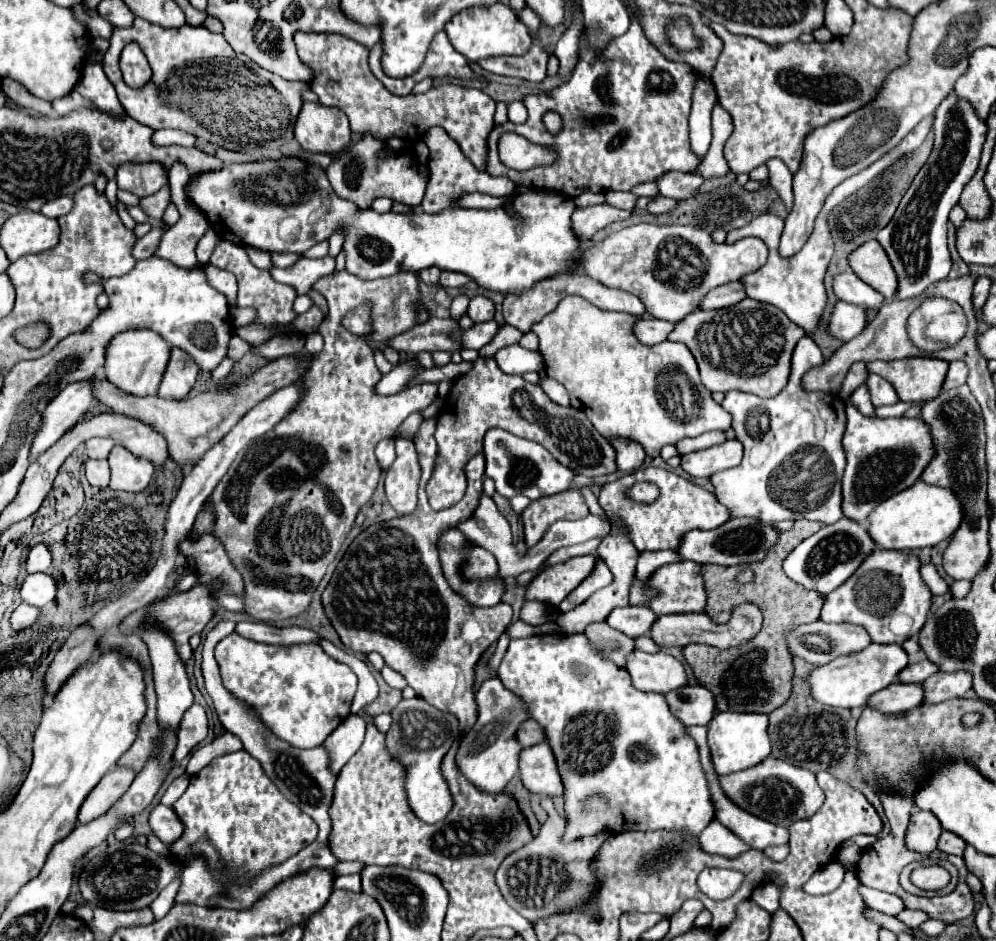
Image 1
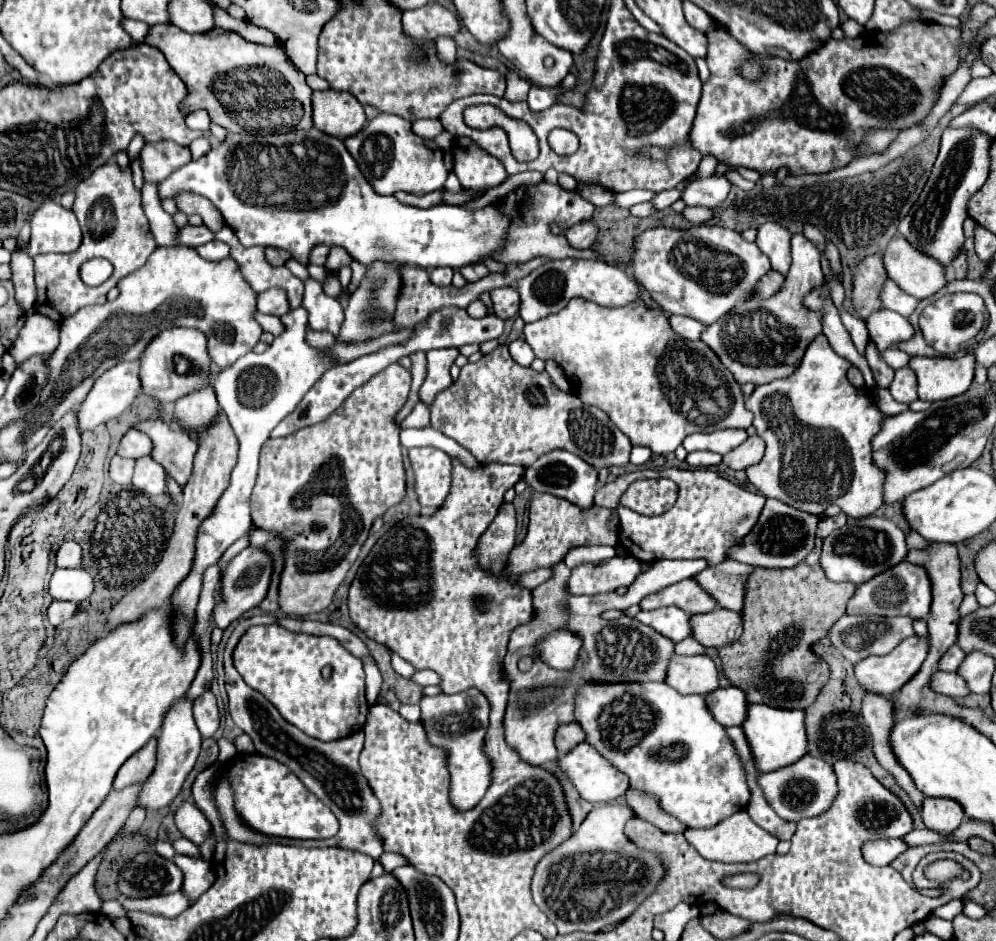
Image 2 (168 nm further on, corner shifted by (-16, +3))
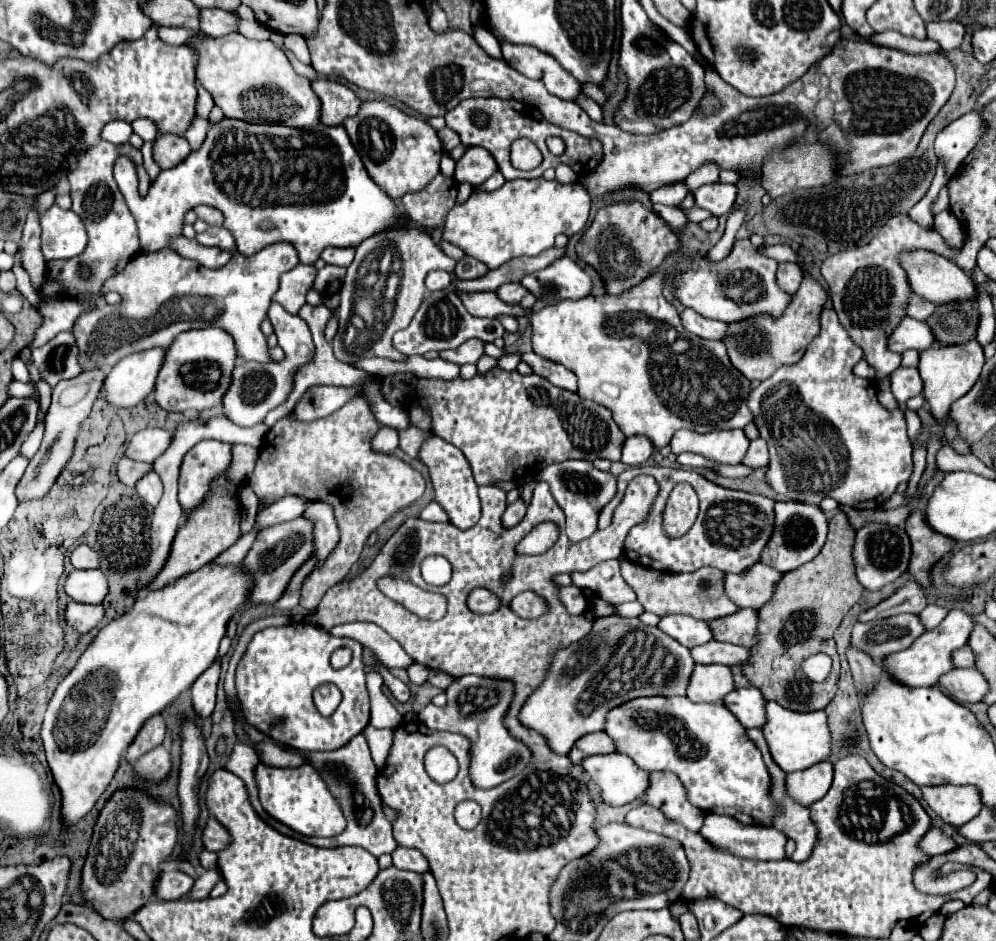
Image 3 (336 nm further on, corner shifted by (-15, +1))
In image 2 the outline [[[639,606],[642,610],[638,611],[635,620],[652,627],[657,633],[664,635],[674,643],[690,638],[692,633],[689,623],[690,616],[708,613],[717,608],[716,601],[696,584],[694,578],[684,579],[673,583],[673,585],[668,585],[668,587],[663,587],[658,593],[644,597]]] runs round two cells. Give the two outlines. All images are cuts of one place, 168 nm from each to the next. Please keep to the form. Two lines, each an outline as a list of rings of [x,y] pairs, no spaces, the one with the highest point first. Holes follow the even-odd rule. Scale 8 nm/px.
[[[694,578],[663,587],[658,593],[644,597],[639,606],[645,611],[675,606],[685,611],[688,616],[708,613],[717,608],[716,601],[696,584]]]
[[[660,607],[651,611],[641,610],[636,614],[635,620],[655,629],[660,635],[678,643],[683,639],[690,638],[690,616],[679,607]]]

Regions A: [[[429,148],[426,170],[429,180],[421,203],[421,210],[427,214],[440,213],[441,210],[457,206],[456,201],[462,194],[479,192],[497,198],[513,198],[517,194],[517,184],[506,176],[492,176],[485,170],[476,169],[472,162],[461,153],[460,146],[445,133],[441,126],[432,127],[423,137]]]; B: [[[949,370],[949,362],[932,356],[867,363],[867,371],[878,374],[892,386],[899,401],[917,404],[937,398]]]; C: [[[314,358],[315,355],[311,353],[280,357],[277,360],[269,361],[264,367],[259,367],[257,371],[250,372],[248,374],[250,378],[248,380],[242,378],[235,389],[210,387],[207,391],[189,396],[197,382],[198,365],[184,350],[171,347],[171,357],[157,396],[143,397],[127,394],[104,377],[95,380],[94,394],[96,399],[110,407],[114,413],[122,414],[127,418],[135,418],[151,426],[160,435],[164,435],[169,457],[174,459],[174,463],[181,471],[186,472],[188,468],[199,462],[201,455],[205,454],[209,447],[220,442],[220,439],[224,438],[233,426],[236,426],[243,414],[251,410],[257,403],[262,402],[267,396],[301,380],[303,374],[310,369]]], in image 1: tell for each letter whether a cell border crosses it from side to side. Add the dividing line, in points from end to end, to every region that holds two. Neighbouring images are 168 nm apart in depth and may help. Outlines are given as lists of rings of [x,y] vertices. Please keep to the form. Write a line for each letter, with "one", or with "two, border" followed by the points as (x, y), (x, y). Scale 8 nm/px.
A: one
B: one
C: two, border (157, 396), (160, 395), (164, 398), (172, 399), (189, 398)

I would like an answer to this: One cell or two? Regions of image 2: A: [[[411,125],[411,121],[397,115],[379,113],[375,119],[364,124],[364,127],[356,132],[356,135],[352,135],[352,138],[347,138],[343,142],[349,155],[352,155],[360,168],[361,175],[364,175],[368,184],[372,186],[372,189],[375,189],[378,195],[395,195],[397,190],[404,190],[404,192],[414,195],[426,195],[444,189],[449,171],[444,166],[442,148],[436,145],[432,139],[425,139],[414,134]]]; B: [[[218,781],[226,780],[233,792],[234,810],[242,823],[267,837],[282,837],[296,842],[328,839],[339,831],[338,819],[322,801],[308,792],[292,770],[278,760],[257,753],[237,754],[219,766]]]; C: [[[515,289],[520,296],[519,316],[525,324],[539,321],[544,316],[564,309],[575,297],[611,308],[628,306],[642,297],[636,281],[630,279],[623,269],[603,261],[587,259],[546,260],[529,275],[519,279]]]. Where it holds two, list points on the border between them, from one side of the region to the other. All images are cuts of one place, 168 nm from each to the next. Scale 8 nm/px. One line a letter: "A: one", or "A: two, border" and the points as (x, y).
A: one
B: one
C: one

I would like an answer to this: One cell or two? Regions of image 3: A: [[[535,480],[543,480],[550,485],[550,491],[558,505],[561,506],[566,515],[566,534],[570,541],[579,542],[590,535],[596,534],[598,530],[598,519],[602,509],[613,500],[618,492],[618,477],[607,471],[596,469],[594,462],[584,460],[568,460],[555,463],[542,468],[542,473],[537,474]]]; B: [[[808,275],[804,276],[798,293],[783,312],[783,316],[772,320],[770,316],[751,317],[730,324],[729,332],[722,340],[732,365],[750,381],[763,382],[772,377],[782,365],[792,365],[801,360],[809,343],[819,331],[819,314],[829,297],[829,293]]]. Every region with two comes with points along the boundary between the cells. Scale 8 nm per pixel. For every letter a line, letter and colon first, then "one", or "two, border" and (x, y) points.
A: one
B: one

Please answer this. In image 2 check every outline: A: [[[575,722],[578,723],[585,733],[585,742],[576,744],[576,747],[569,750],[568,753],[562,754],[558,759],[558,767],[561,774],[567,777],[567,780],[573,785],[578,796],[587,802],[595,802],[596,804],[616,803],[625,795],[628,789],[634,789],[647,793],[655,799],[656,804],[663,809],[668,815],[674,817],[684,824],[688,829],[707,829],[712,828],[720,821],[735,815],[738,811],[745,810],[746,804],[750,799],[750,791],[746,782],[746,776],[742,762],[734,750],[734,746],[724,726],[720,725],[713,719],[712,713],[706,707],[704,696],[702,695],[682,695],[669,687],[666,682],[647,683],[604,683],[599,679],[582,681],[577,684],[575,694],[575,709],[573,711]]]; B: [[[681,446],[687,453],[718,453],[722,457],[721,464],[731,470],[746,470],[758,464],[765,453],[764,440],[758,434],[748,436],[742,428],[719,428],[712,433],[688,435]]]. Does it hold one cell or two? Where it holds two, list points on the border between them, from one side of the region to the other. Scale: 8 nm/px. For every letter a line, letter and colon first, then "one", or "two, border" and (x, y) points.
A: two, border (585, 742), (593, 746), (627, 778), (629, 788)
B: two, border (749, 436), (735, 447), (722, 457)

